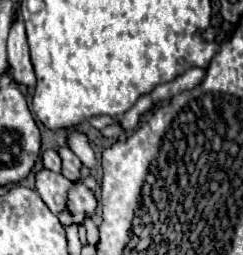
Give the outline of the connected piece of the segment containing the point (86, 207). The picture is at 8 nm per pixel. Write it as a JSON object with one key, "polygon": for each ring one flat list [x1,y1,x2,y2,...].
{"polygon":[[75,184,69,190,69,208,67,208,67,212,59,214,59,220,63,226,69,226,73,222,83,224,85,214,93,216,95,208,97,208,97,200,95,200,93,192,85,184]]}

